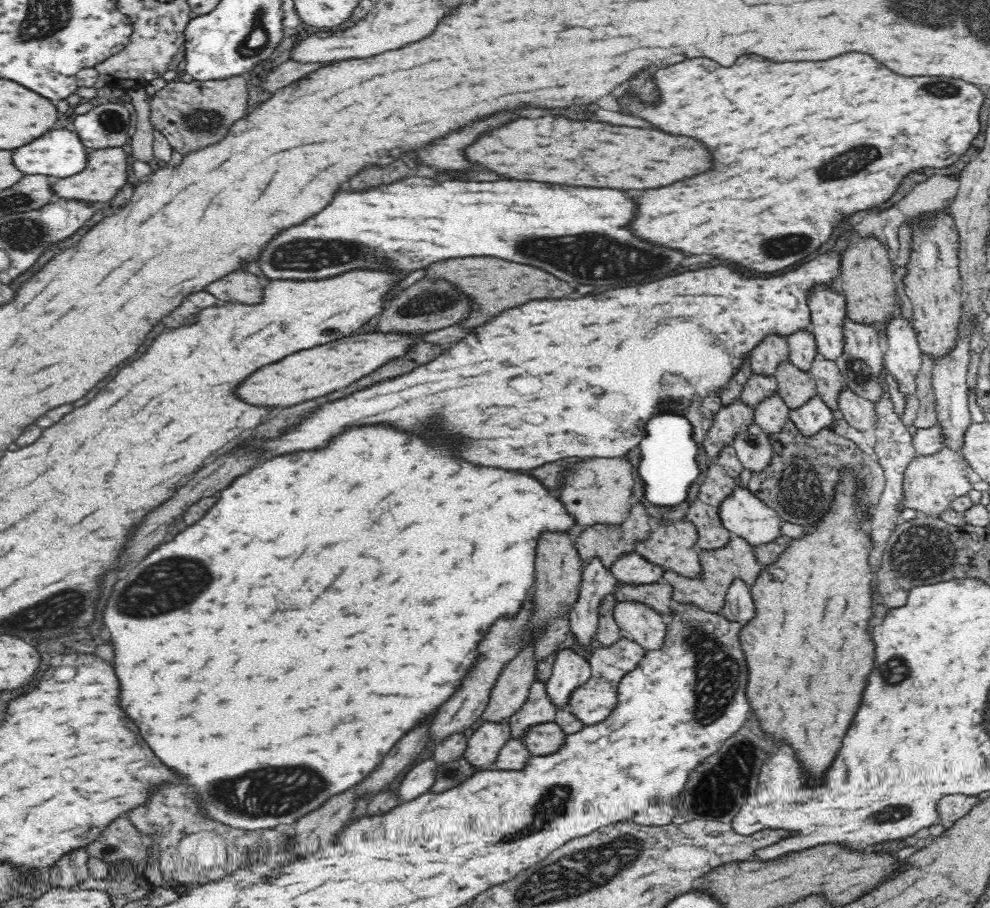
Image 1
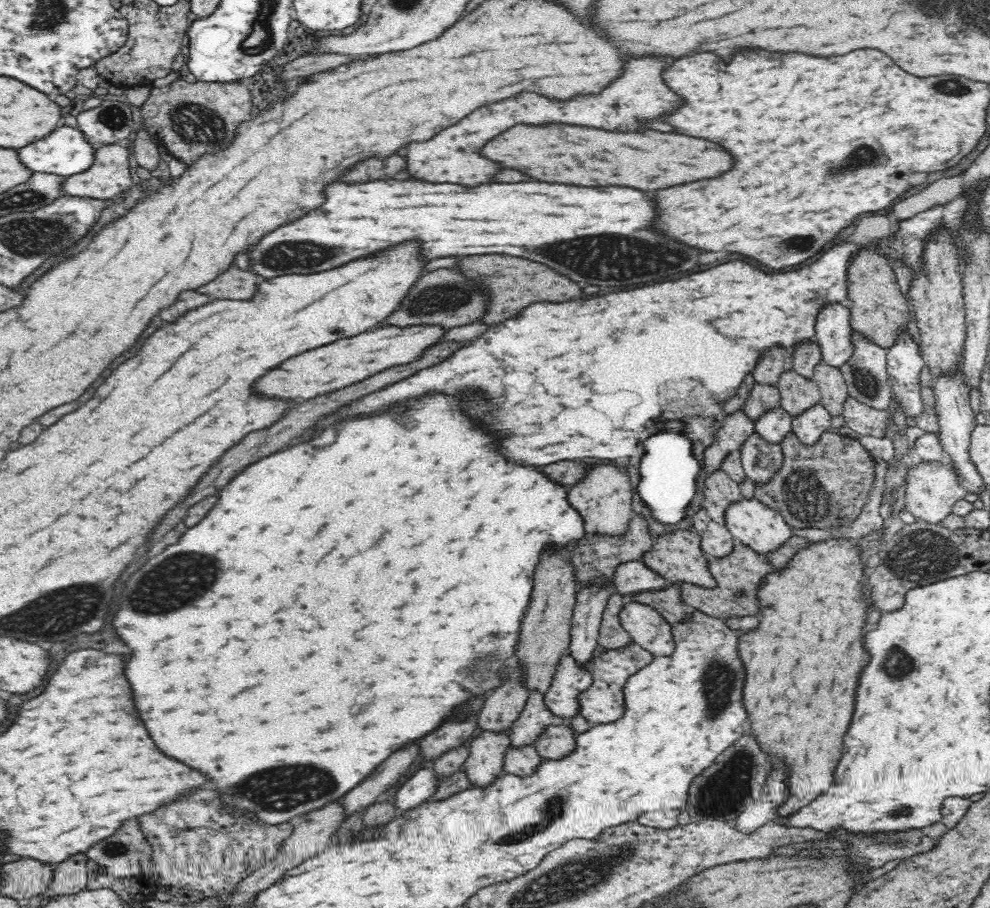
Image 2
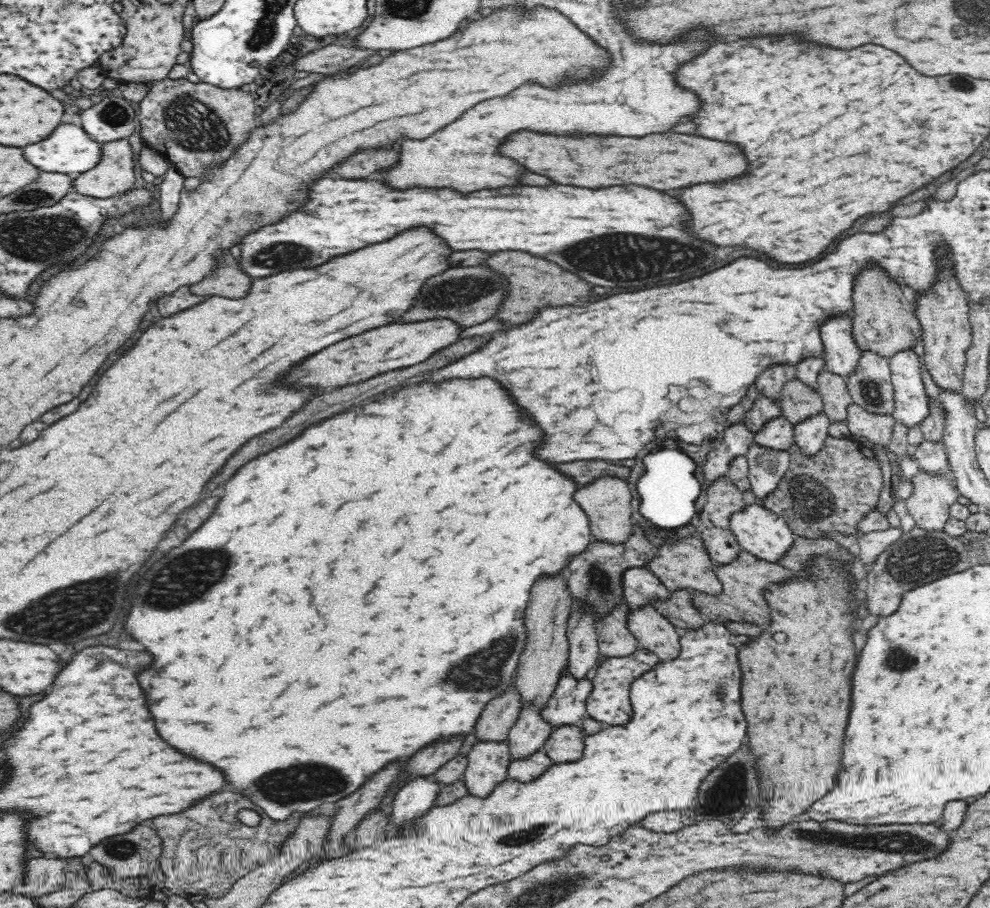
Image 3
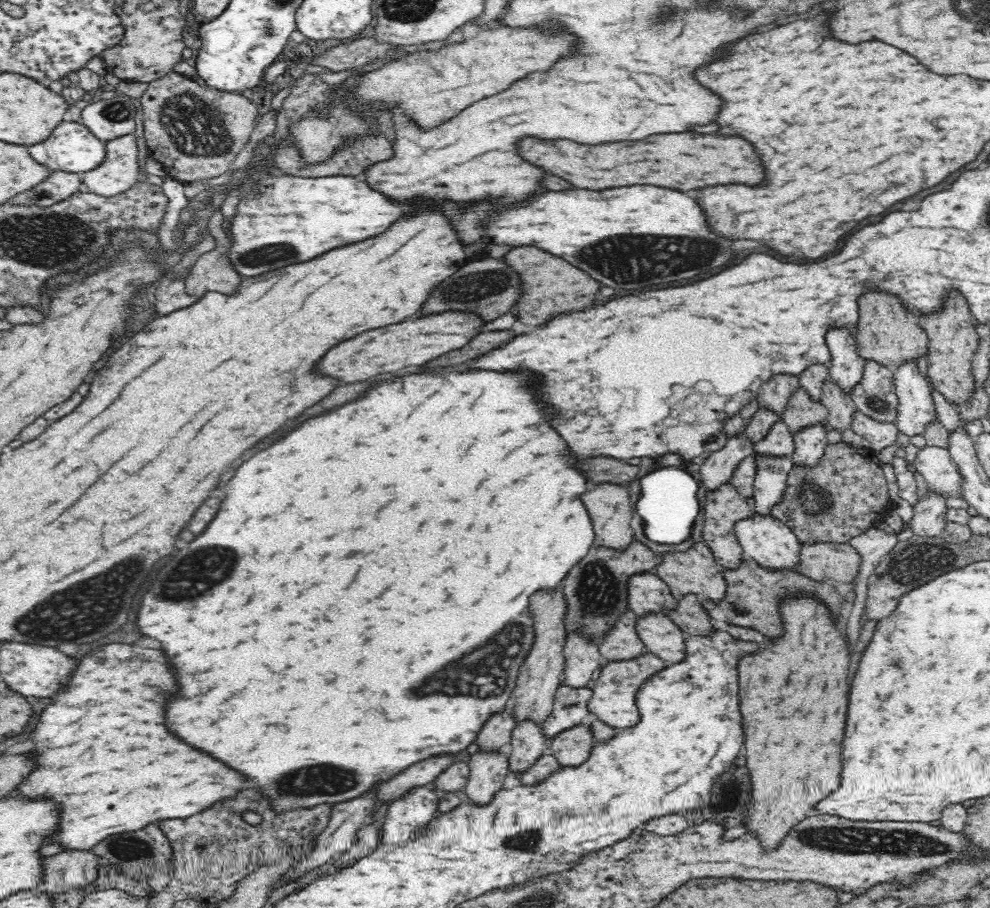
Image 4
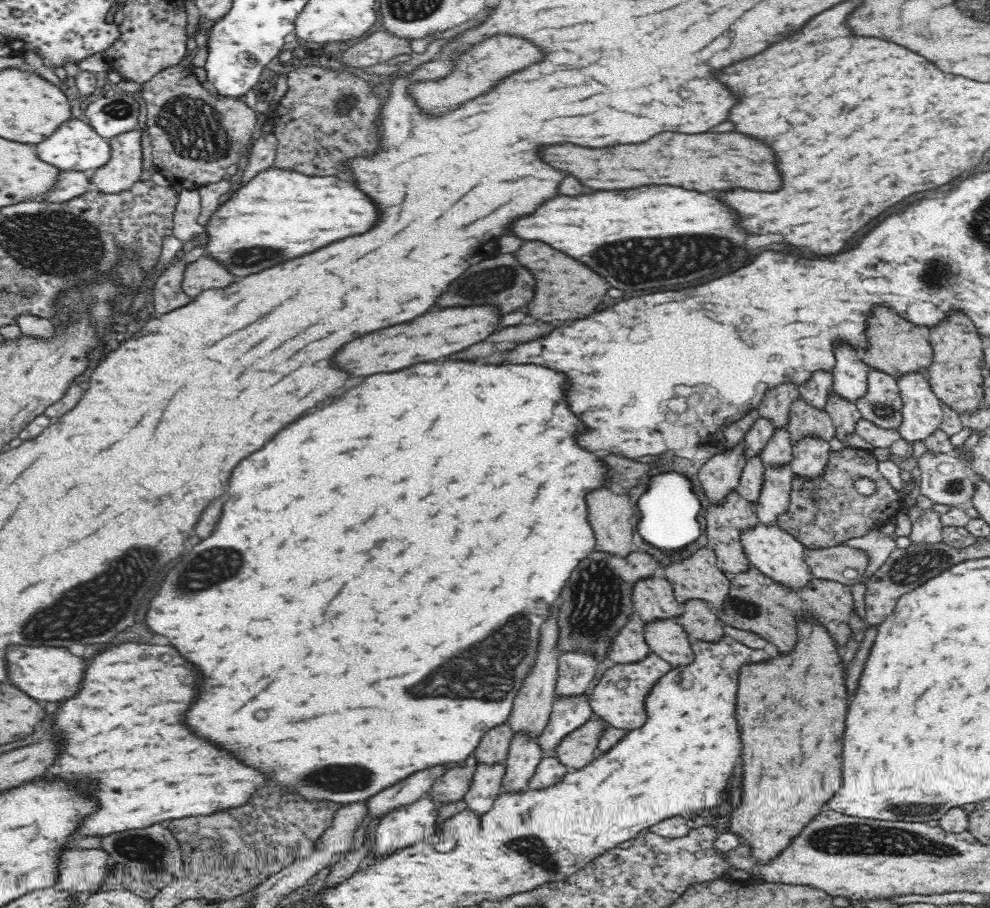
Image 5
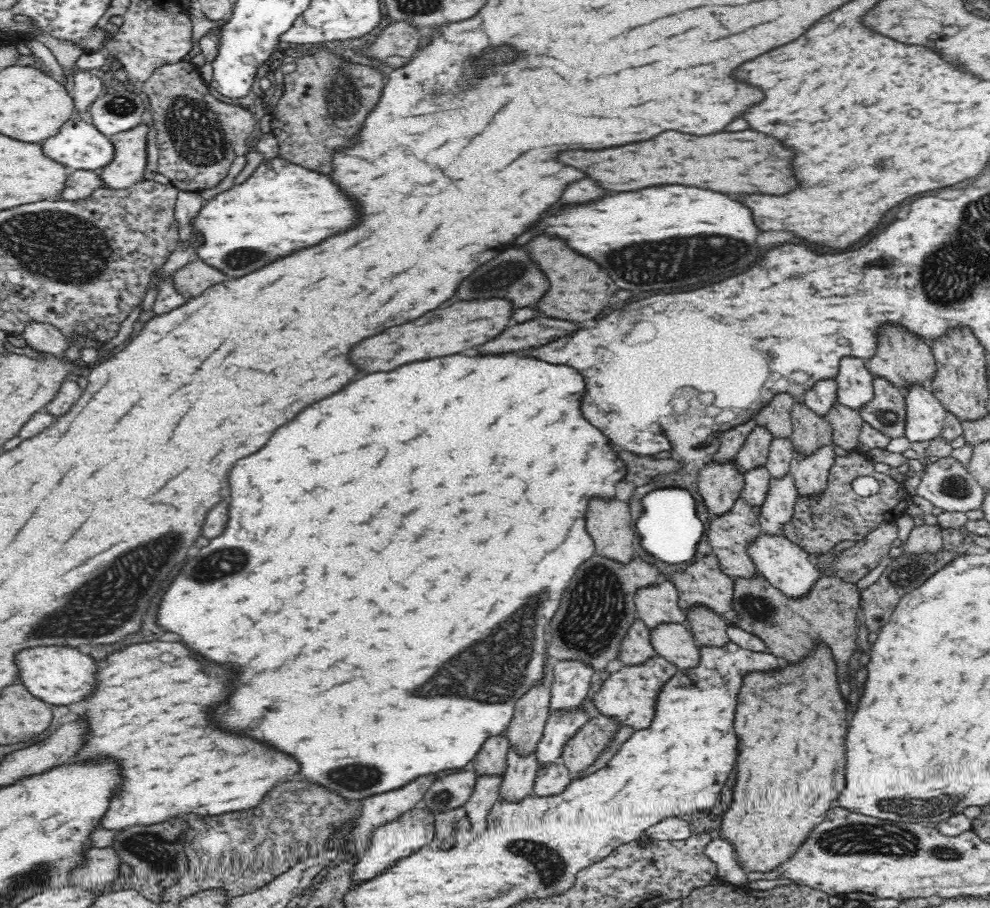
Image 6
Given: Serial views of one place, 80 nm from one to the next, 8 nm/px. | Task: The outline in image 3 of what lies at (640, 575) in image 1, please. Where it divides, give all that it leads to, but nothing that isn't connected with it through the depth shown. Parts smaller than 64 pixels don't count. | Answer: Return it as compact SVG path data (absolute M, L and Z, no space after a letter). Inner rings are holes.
M647 567L626 570L622 578L623 598L631 610L640 610L652 602L668 602L672 593Z

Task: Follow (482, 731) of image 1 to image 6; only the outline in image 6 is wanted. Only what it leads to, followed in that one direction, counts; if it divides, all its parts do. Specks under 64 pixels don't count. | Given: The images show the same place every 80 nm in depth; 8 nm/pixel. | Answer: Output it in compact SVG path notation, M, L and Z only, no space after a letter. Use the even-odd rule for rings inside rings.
M480 776L477 778L472 796L463 806L466 811L469 831L472 834L486 832L488 814L496 802L502 800L500 796L502 776Z

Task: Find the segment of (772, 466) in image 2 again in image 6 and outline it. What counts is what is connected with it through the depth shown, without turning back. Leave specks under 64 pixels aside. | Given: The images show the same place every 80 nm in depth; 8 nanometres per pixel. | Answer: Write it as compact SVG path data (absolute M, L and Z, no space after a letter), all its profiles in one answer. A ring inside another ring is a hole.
M790 474L780 480L771 478L768 498L758 515L763 534L783 536L784 527L793 520L797 500L797 486Z

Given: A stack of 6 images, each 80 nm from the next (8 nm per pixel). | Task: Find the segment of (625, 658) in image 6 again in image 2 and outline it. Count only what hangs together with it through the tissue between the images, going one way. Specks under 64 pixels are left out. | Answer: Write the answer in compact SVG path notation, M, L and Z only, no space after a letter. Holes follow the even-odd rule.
M618 592L610 594L599 626L598 644L603 650L624 650L633 644L633 637L622 626L620 614L627 602Z

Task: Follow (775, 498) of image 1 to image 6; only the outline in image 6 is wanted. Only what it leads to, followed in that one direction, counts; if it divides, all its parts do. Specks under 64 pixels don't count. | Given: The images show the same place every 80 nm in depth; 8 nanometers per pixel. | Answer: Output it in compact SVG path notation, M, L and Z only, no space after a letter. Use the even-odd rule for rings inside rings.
M856 451L846 456L836 457L829 472L829 482L824 494L818 500L805 500L798 494L794 506L793 520L784 527L783 536L816 559L831 552L832 548L844 540L858 542L882 522L892 522L905 514L904 509L912 501L911 496L900 482L892 476L877 472L874 461ZM858 476L872 476L879 482L879 491L872 496L859 496L852 489L852 482Z

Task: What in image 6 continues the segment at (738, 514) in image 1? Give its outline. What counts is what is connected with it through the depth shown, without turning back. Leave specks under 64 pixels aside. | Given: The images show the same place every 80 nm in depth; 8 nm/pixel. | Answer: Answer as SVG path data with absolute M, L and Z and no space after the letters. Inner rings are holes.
M762 534L756 542L750 544L749 552L758 567L758 572L788 598L805 598L812 592L814 584L823 576L813 557L785 536Z

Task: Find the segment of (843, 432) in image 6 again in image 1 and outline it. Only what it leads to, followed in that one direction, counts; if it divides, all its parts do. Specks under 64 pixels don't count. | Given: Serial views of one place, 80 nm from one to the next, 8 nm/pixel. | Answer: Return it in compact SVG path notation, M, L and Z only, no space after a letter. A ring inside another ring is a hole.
M816 356L812 362L810 374L813 375L817 385L818 395L830 411L839 410L839 399L841 393L847 390L847 383L844 375L840 372L835 361L826 360Z

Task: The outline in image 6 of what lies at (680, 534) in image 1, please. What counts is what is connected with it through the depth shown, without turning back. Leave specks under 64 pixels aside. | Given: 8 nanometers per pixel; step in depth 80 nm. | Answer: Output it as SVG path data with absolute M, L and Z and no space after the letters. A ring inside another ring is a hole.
M714 554L694 559L694 563L685 570L674 572L672 583L679 594L679 607L687 612L696 606L705 606L719 614L727 624L736 626L740 622L740 613L734 609L735 580L722 572L719 560Z

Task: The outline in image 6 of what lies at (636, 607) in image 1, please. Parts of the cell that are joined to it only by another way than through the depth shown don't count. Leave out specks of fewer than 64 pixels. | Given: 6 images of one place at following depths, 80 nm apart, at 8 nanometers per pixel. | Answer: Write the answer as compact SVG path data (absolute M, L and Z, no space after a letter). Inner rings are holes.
M660 624L650 632L652 645L660 657L682 669L701 665L700 647L694 635L681 624Z

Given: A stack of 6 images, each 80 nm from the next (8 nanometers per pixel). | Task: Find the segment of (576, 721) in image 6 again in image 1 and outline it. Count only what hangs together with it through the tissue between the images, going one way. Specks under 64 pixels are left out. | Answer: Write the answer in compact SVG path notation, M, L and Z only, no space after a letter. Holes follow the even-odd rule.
M570 646L558 652L550 671L551 675L545 682L546 694L557 710L567 710L573 690L590 680L590 664Z

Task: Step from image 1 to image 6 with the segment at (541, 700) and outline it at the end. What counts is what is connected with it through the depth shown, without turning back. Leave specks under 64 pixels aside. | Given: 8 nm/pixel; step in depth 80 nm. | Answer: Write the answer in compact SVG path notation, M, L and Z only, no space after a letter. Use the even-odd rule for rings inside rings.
M510 748L507 752L507 768L500 788L502 800L516 804L533 795L538 772L539 764L535 754L522 758Z

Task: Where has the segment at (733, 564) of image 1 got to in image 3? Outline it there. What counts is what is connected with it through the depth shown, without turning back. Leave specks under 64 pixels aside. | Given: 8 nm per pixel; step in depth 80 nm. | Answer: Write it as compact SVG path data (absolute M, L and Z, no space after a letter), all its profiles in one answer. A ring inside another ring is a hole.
M740 552L732 564L714 566L714 571L723 586L720 596L710 596L704 593L695 593L694 604L707 621L721 622L741 622L742 624L756 625L766 630L772 624L772 611L768 601L770 586L784 585L794 579L798 574L793 570L783 567L781 564L770 564L760 560L751 554Z

